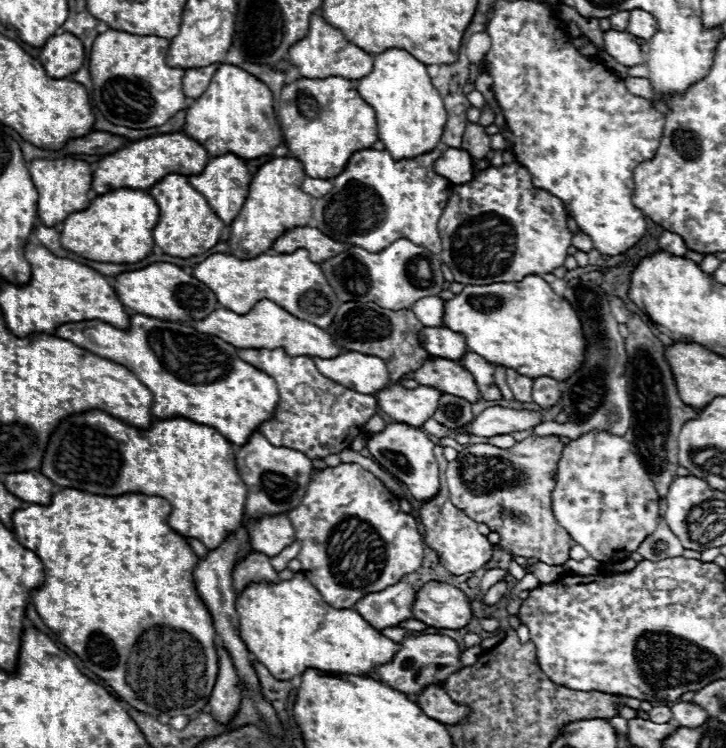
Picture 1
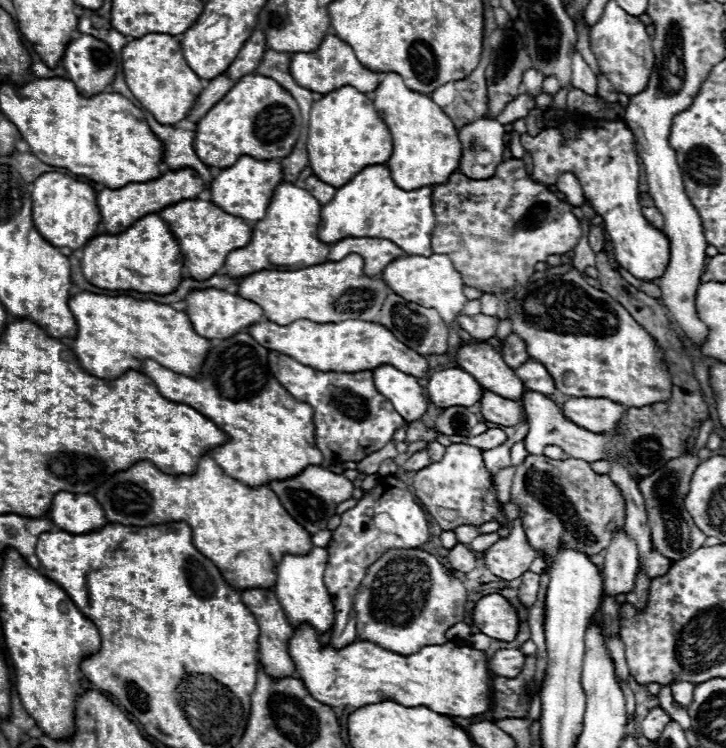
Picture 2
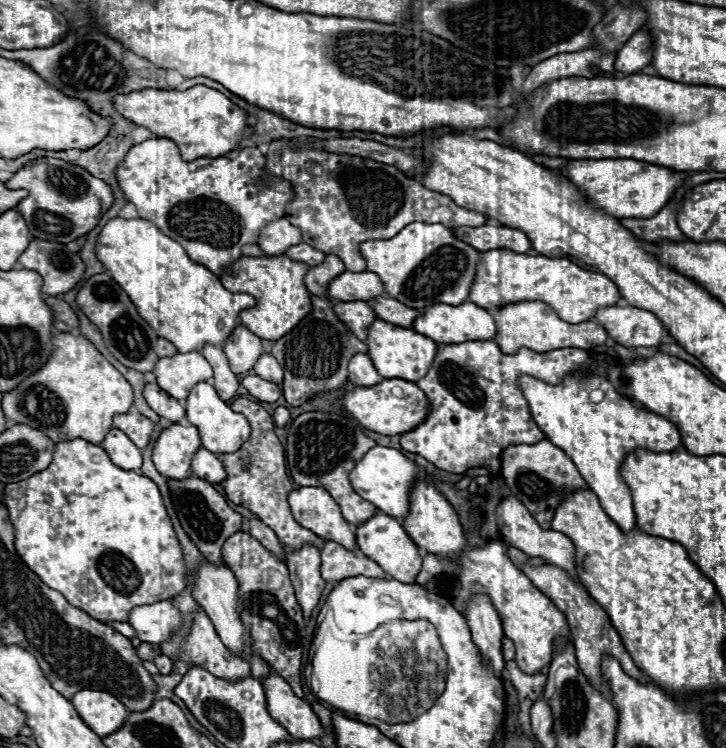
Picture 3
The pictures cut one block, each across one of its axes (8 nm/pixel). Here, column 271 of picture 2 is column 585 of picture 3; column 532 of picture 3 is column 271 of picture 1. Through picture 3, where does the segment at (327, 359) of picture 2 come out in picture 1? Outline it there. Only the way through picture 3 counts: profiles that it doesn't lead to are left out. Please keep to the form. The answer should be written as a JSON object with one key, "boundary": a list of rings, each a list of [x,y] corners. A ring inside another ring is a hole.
{"boundary":[[[260,300],[248,314],[236,314],[228,308],[214,310],[208,318],[192,322],[196,330],[204,334],[216,334],[218,338],[224,338],[224,342],[232,342],[236,348],[248,348],[248,346],[260,346],[266,350],[274,350],[276,346],[284,346],[288,354],[308,354],[314,358],[334,358],[346,352],[346,348],[338,346],[332,336],[322,330],[316,324],[310,324],[306,320],[300,320],[286,312],[282,306],[270,300]]]}

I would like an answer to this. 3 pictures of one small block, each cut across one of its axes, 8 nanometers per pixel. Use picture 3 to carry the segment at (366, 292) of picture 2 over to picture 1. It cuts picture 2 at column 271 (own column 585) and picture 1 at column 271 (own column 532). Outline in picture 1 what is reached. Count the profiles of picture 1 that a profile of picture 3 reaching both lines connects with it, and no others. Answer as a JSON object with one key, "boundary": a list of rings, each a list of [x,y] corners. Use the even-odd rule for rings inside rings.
{"boundary":[[[304,248],[292,254],[262,254],[250,260],[240,260],[228,254],[212,254],[202,264],[194,266],[194,276],[216,294],[224,308],[236,314],[248,314],[260,300],[268,298],[278,306],[284,306],[290,314],[296,314],[296,318],[328,328],[342,304],[324,278],[322,268],[310,260],[308,250]]]}

